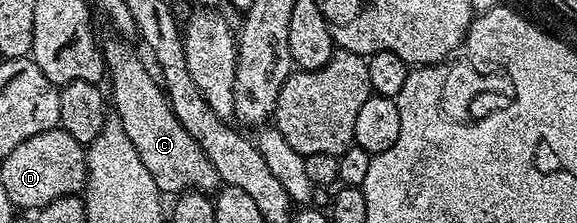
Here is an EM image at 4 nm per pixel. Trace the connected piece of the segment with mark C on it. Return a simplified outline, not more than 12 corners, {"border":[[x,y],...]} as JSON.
{"border":[[103,43],[111,107],[158,191],[216,192],[215,165],[144,61]]}

